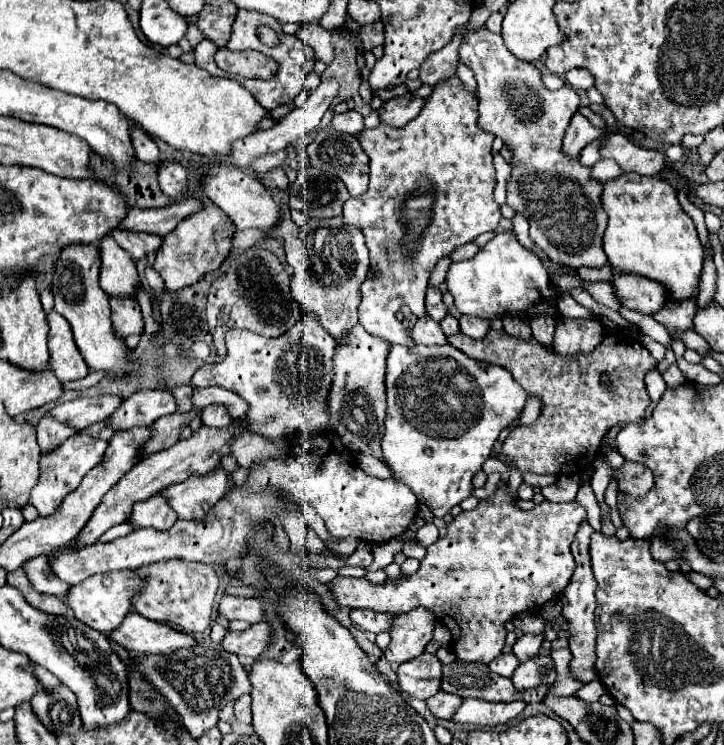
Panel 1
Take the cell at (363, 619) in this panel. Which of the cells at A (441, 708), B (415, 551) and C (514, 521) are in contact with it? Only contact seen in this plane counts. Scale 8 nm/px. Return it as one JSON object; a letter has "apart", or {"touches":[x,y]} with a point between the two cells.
{"A":"apart","B":"apart","C":{"touches":[373,610]}}

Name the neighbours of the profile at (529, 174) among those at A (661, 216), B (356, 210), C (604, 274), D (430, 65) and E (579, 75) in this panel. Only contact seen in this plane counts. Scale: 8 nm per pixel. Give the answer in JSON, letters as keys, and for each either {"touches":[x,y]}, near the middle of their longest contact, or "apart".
{"A":{"touches":[606,224]},"B":{"touches":[478,119]},"C":{"touches":[592,267]},"D":{"touches":[458,48]},"E":{"touches":[571,86]}}

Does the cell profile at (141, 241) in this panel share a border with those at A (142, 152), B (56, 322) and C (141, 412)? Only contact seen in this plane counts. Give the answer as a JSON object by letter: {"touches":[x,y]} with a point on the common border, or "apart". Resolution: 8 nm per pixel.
{"A":"apart","B":"apart","C":"apart"}

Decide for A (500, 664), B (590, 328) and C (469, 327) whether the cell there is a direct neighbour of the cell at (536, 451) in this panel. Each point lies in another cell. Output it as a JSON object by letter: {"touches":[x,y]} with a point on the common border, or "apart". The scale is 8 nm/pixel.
{"A":"apart","B":{"touches":[578,353]},"C":{"touches":[474,338]}}

